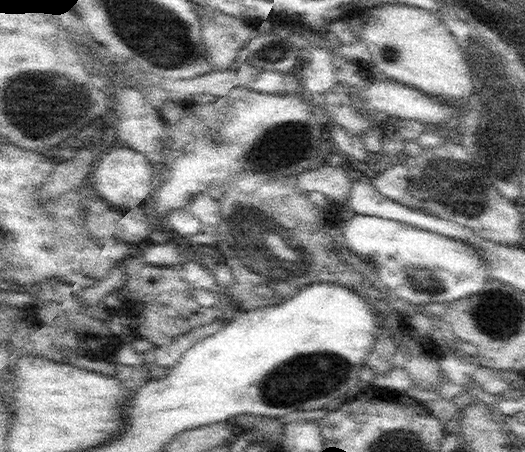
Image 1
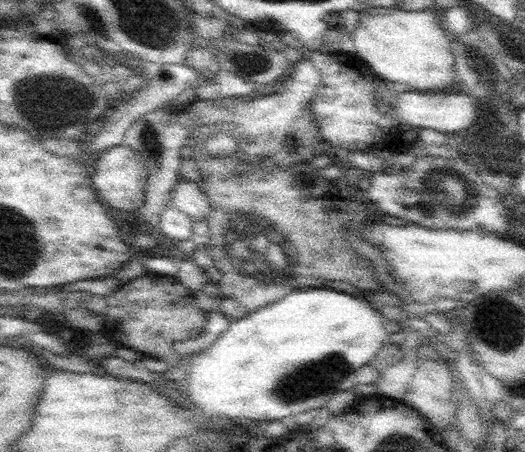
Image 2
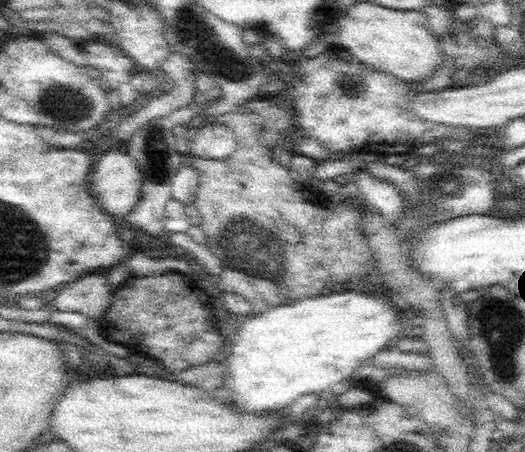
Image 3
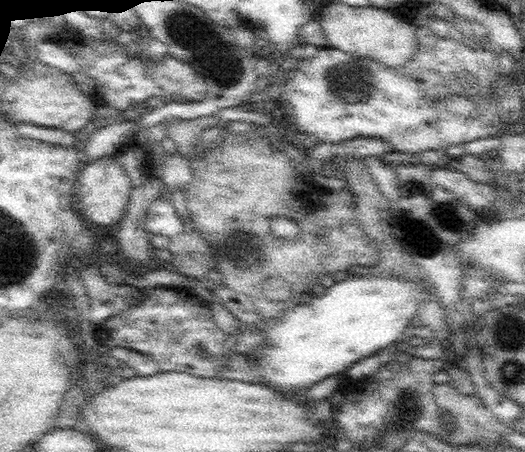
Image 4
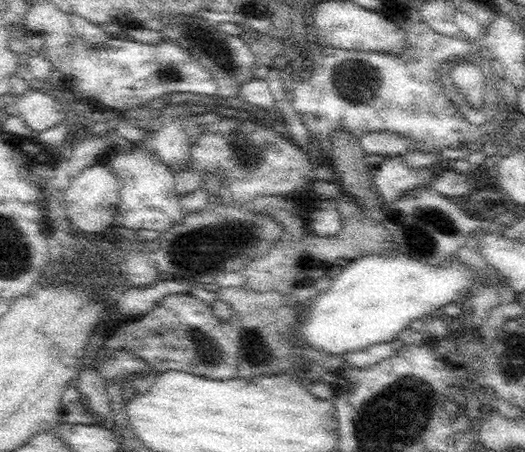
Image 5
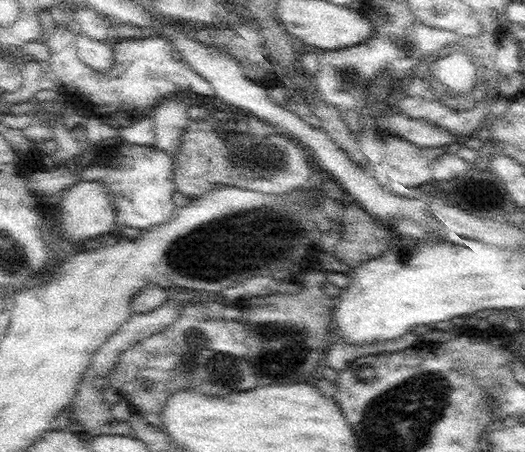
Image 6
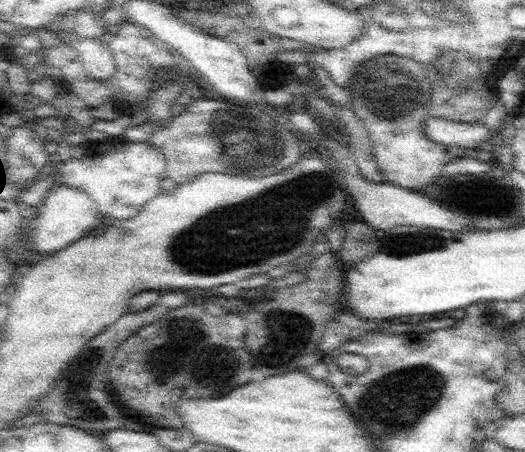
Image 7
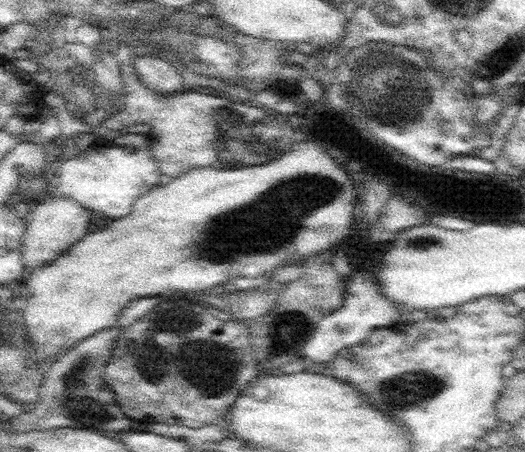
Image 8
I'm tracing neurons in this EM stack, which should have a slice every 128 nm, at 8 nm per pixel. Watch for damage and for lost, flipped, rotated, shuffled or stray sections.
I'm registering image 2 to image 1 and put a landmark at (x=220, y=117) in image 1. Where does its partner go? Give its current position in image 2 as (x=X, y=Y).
(x=216, y=122)

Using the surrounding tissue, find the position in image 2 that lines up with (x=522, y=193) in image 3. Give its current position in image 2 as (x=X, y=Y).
(x=524, y=201)

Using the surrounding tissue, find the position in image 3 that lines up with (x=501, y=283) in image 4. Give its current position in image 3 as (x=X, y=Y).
(x=495, y=277)

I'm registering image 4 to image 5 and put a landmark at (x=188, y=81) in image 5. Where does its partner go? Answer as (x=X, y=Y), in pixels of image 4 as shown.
(x=182, y=83)

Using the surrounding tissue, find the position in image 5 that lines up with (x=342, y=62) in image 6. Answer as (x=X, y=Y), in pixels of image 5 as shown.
(x=351, y=62)

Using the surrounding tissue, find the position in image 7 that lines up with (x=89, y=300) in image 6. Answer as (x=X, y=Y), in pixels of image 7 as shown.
(x=80, y=292)

